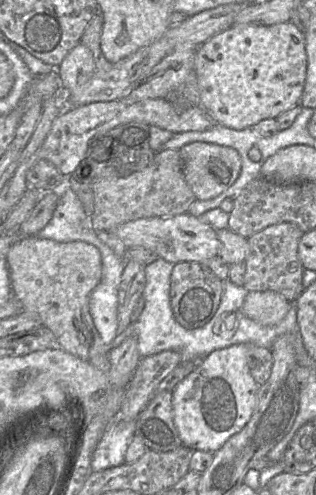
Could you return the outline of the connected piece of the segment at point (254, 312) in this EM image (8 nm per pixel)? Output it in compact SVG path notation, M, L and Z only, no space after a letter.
M273 291L248 292L243 306L243 313L251 320L264 325L279 324L287 315L291 303L281 294Z

